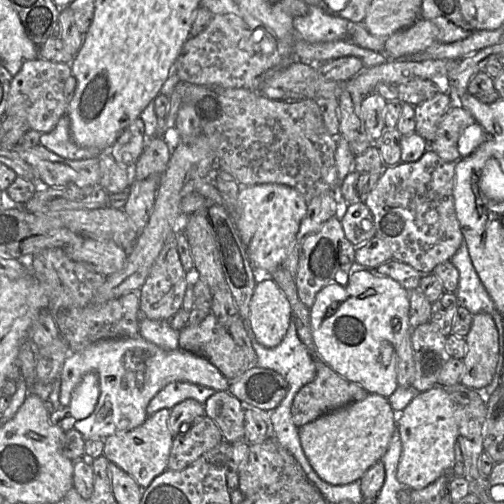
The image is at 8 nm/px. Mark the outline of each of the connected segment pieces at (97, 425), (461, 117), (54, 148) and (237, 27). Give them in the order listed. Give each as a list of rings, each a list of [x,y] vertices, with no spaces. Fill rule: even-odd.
[[[140,335],[134,338],[106,339],[80,352],[69,353],[65,359],[60,373],[59,396],[64,408],[69,407],[72,392],[89,372],[95,372],[99,377],[100,395],[91,415],[77,420],[73,426],[85,440],[104,440],[137,428],[148,418],[146,409],[151,399],[172,382],[190,382],[215,391],[227,391],[230,384],[207,359],[180,348],[166,350]]]
[[[453,104],[442,118],[435,139],[429,143],[433,150],[446,162],[457,162],[461,158],[460,140],[463,131],[477,123],[473,115],[460,104]]]
[[[63,115],[55,128],[40,136],[40,144],[55,154],[71,160],[90,159],[98,157],[102,152],[95,147],[81,147],[70,135],[70,117]]]
[[[234,13],[217,14],[204,31],[185,42],[174,70],[183,82],[229,88],[253,85],[253,89],[260,91],[261,75],[279,66],[286,58],[292,57],[280,54],[277,38],[270,28],[262,25],[253,29]]]

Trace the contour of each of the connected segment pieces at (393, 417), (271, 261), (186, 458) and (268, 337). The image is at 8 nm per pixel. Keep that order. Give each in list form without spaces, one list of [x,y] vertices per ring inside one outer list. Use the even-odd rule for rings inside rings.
[[[369,393],[364,399],[329,411],[298,429],[302,449],[319,477],[332,485],[343,485],[360,480],[363,474],[380,461],[388,449],[402,412],[392,408],[389,400],[379,394]]]
[[[278,183],[241,186],[238,193],[239,219],[237,230],[248,258],[256,270],[273,273],[282,266],[296,239],[308,203],[296,189]]]
[[[208,416],[172,441],[167,470],[181,471],[223,441],[220,428]]]
[[[273,278],[256,283],[249,321],[257,341],[266,348],[276,347],[292,320],[290,303]]]

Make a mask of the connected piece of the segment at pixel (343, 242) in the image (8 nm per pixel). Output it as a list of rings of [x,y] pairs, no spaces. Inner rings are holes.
[[[336,216],[324,222],[317,232],[304,238],[295,275],[295,284],[300,300],[308,308],[314,304],[318,291],[331,281],[335,281],[339,270],[351,272],[350,269],[355,263],[355,248],[346,238],[341,220]]]

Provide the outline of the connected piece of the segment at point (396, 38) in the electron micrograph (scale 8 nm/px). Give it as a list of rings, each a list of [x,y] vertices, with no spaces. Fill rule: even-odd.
[[[418,19],[404,30],[393,33],[385,40],[388,60],[407,59],[438,42],[438,28],[427,19]]]

